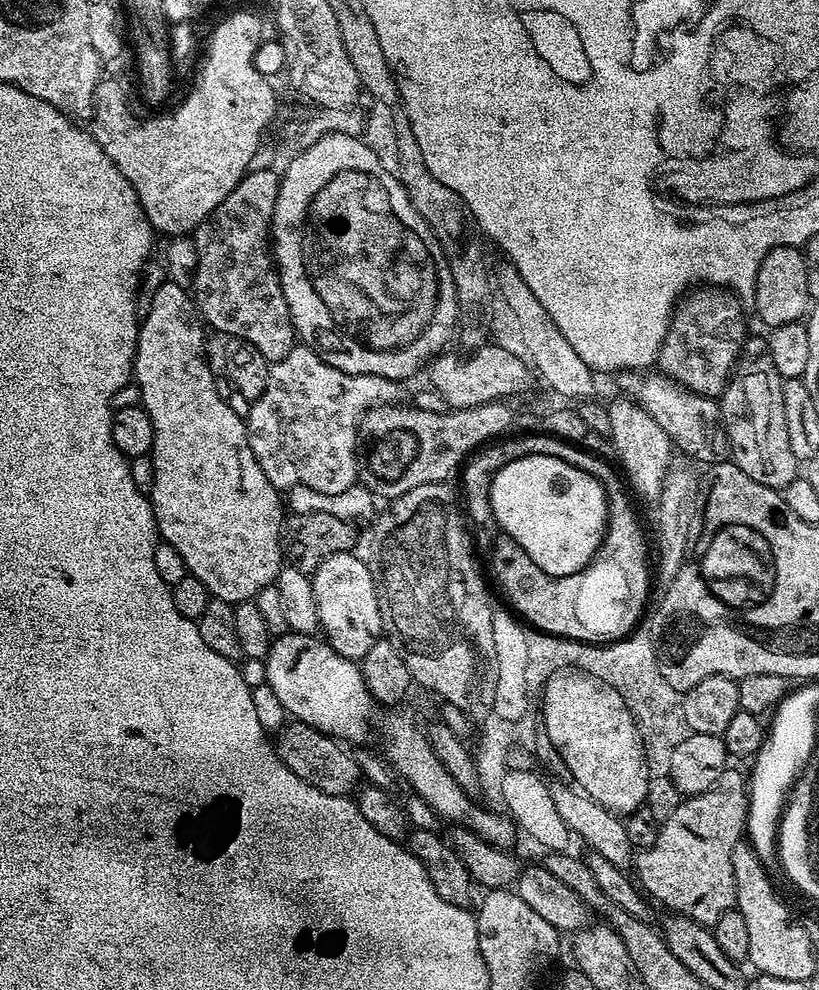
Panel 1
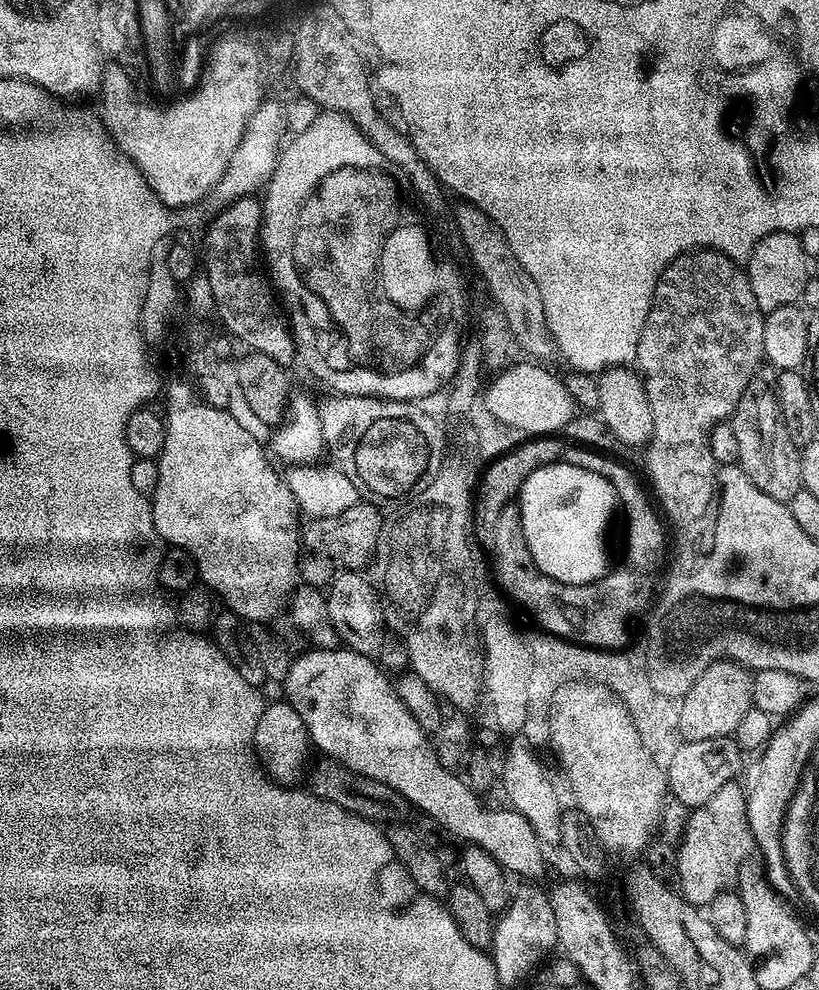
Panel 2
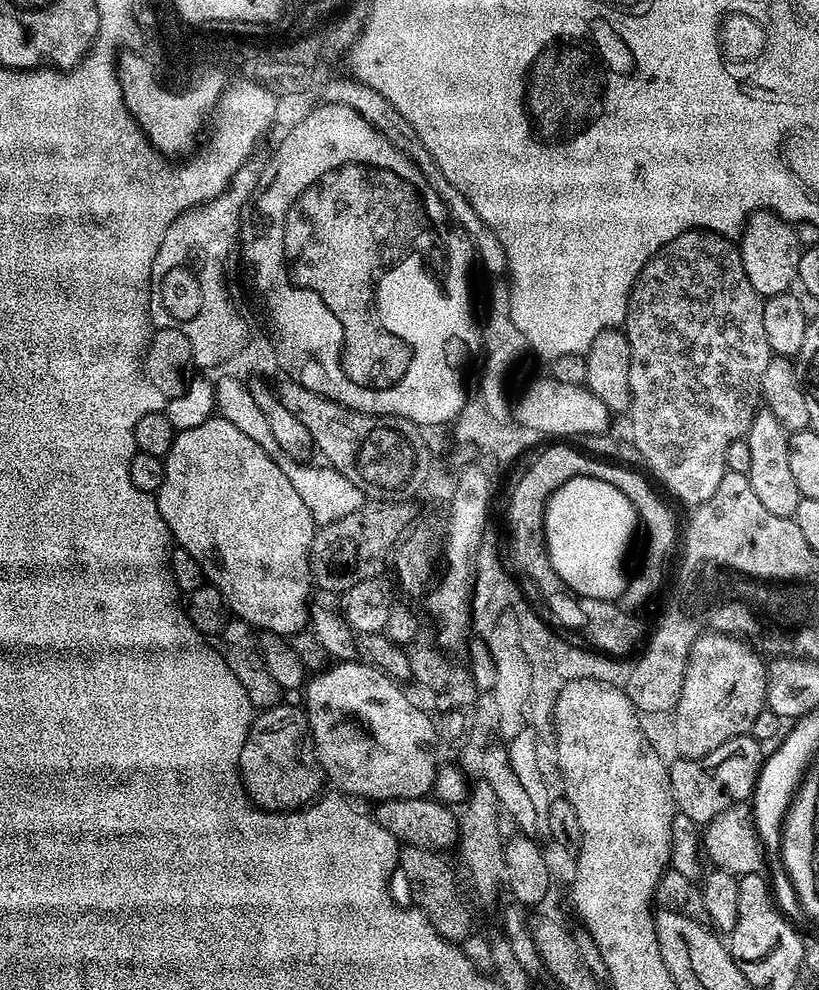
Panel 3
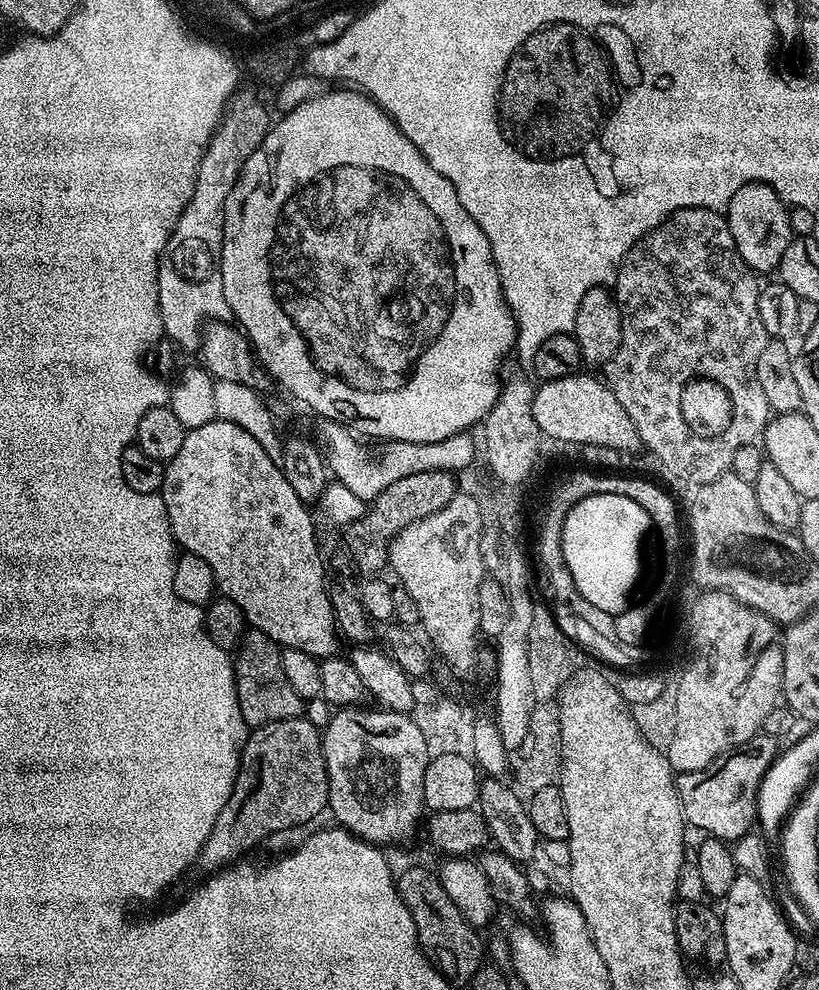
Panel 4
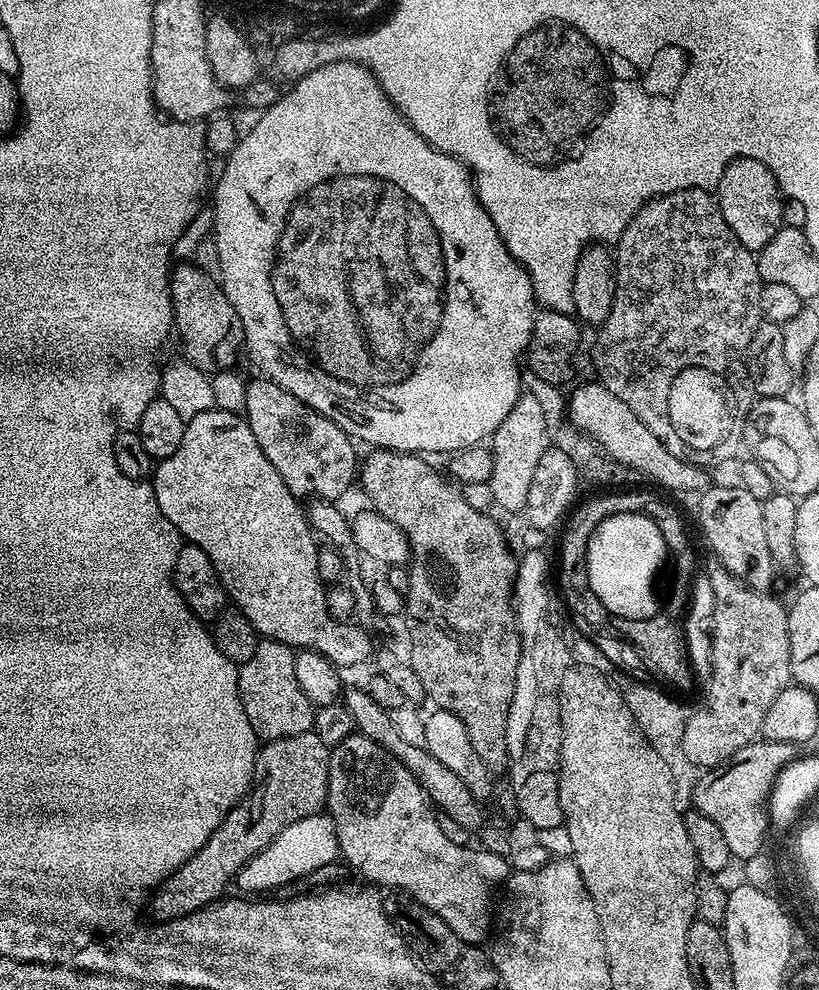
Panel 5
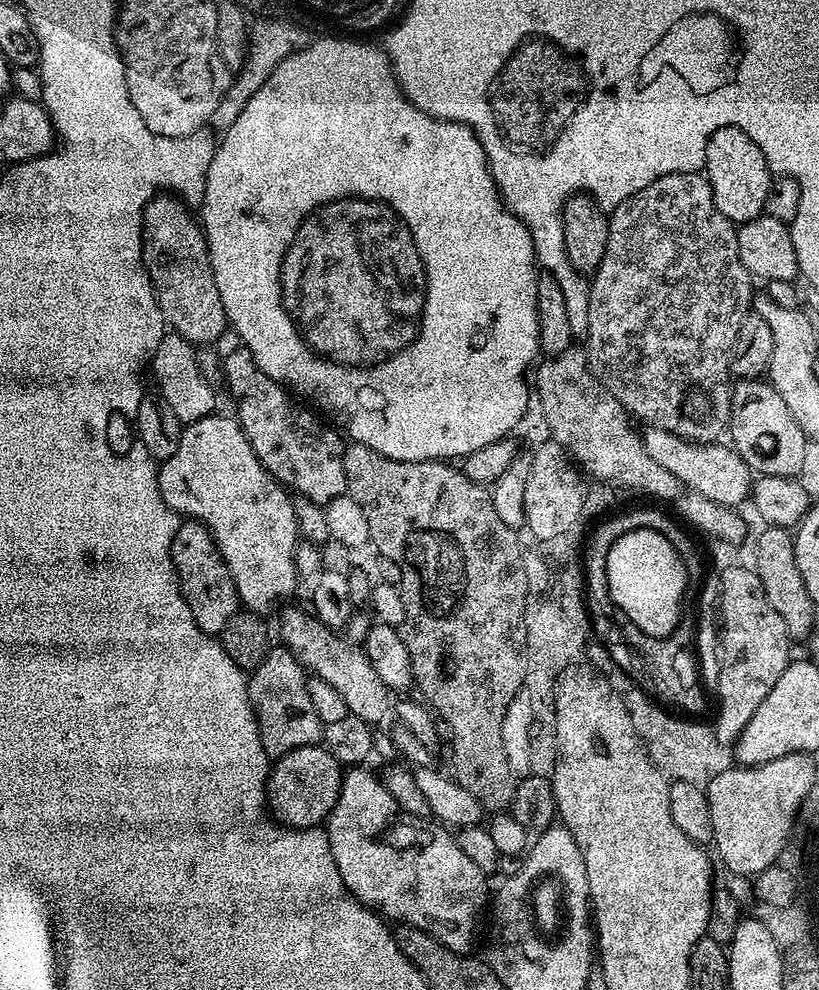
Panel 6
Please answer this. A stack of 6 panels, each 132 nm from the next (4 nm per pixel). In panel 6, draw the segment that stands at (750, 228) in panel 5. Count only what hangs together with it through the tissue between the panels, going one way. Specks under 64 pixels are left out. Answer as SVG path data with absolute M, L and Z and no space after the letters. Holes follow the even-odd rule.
M727 124L725 128L714 130L706 146L703 171L712 188L714 202L727 220L739 226L765 215L764 207L772 189L774 173L762 150L758 150L756 143L742 129Z

